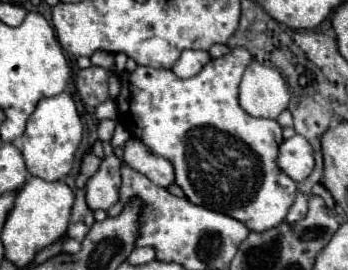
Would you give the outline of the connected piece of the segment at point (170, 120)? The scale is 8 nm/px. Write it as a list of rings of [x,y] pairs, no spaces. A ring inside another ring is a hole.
[[[232,48],[226,56],[210,60],[196,76],[186,80],[178,78],[172,70],[156,70],[148,66],[136,66],[132,72],[114,70],[120,80],[116,104],[128,132],[140,138],[154,154],[172,162],[176,184],[192,204],[236,218],[252,232],[264,232],[284,222],[290,206],[294,204],[296,182],[276,166],[278,146],[284,140],[280,124],[268,118],[254,118],[238,104],[238,84],[250,60],[252,56],[246,48]],[[122,76],[128,82],[128,90],[122,90]]]

